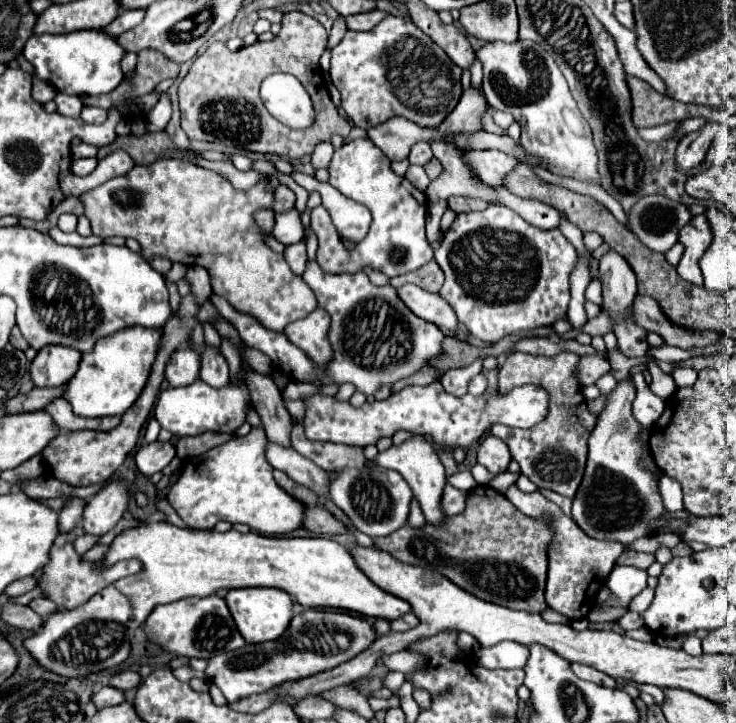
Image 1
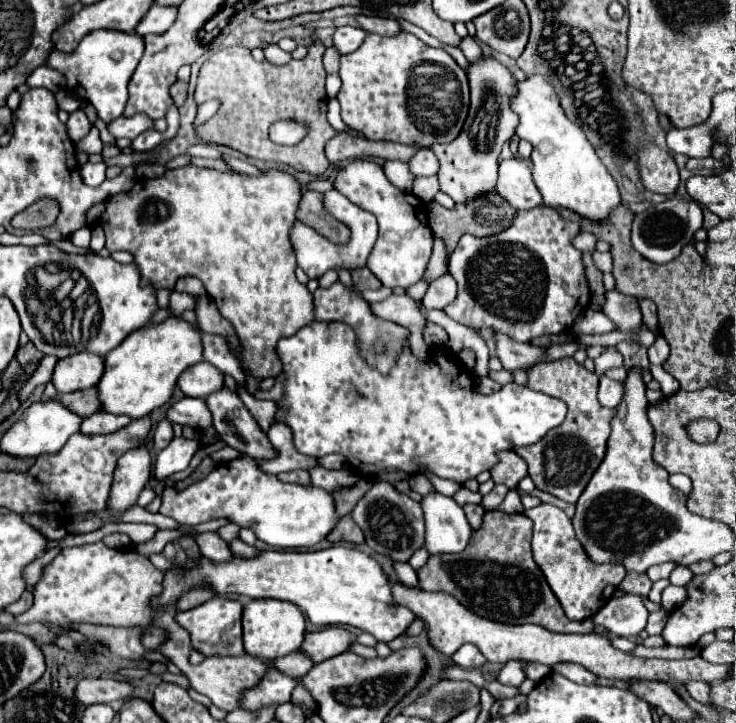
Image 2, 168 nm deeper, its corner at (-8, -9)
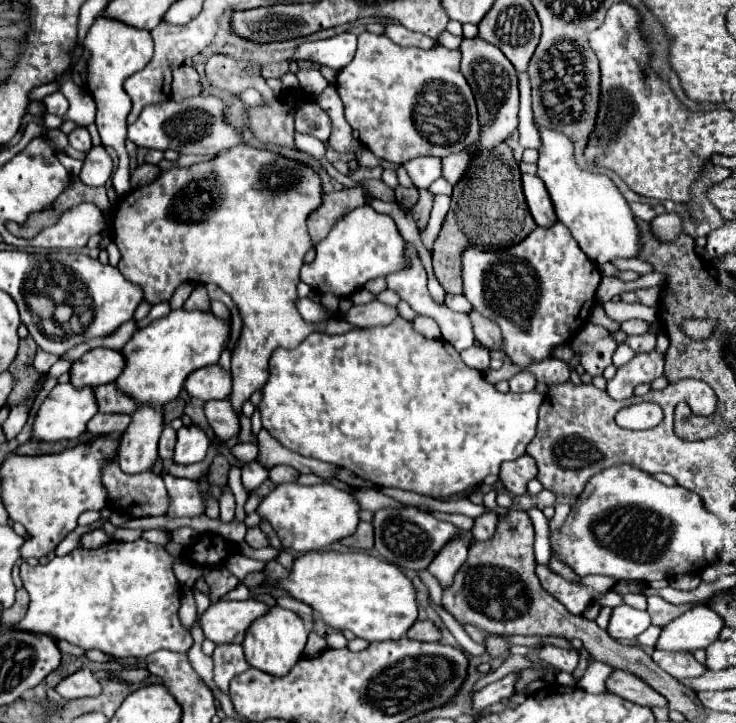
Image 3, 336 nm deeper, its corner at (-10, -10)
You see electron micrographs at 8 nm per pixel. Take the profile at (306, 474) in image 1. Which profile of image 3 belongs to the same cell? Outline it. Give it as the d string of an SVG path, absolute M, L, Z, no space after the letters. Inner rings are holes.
M209 400L205 402L205 416L219 440L229 440L239 432L239 420L231 412L229 400Z

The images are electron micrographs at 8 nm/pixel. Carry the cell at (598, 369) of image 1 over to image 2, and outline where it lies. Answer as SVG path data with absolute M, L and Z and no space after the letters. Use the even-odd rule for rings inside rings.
M609 347L601 357L595 359L595 375L597 377L603 377L607 369L621 367L621 365L623 365L623 357L617 353L615 347Z

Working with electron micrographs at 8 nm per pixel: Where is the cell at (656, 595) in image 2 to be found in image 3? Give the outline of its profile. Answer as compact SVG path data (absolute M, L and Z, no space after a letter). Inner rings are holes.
M649 596L647 598L647 612L653 620L655 626L665 626L671 620L675 620L677 616L681 616L683 612L695 608L697 604L707 604L707 602L693 602L693 604L669 604L667 600L663 600L661 596Z

